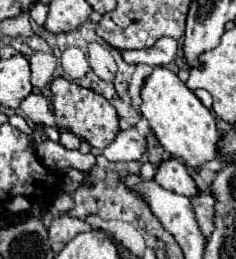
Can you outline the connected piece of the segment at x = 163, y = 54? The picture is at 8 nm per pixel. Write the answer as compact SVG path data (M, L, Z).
M162 37L158 39L158 43L154 43L154 47L148 49L138 49L138 51L124 51L122 57L126 63L144 63L150 67L160 67L160 65L168 65L176 59L178 53L178 43L176 39L170 37Z

